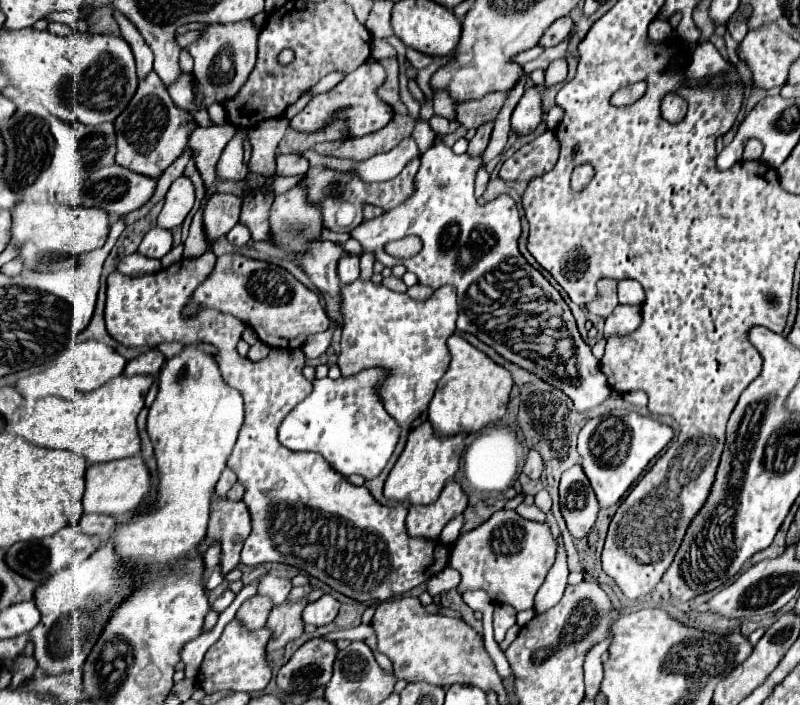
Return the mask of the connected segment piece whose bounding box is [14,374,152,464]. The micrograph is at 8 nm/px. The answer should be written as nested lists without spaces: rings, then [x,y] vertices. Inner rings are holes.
[[[116,376],[104,386],[78,396],[74,402],[48,396],[38,400],[34,412],[16,424],[14,432],[42,448],[62,448],[86,458],[88,464],[112,462],[130,458],[140,452],[140,438],[136,430],[138,412],[144,406],[152,376]]]

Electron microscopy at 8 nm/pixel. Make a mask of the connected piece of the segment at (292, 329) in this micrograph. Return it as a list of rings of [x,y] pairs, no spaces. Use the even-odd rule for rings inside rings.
[[[226,254],[218,258],[208,280],[194,290],[184,314],[192,318],[206,308],[236,316],[244,324],[252,326],[258,338],[272,348],[300,348],[310,334],[324,332],[330,324],[330,318],[320,306],[316,292],[300,284],[284,268],[244,258],[240,254]]]

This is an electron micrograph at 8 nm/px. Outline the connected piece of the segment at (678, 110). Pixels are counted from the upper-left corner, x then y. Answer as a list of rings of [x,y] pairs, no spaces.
[[[670,94],[664,97],[660,106],[661,114],[664,118],[668,118],[670,122],[678,122],[680,118],[684,118],[687,112],[687,102],[677,94]]]

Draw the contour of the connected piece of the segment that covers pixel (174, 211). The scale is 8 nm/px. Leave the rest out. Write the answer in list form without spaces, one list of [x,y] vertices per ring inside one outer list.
[[[180,176],[172,182],[166,198],[164,198],[164,208],[158,216],[158,226],[160,228],[176,228],[178,224],[184,222],[188,212],[192,210],[194,204],[194,184],[188,176]]]

